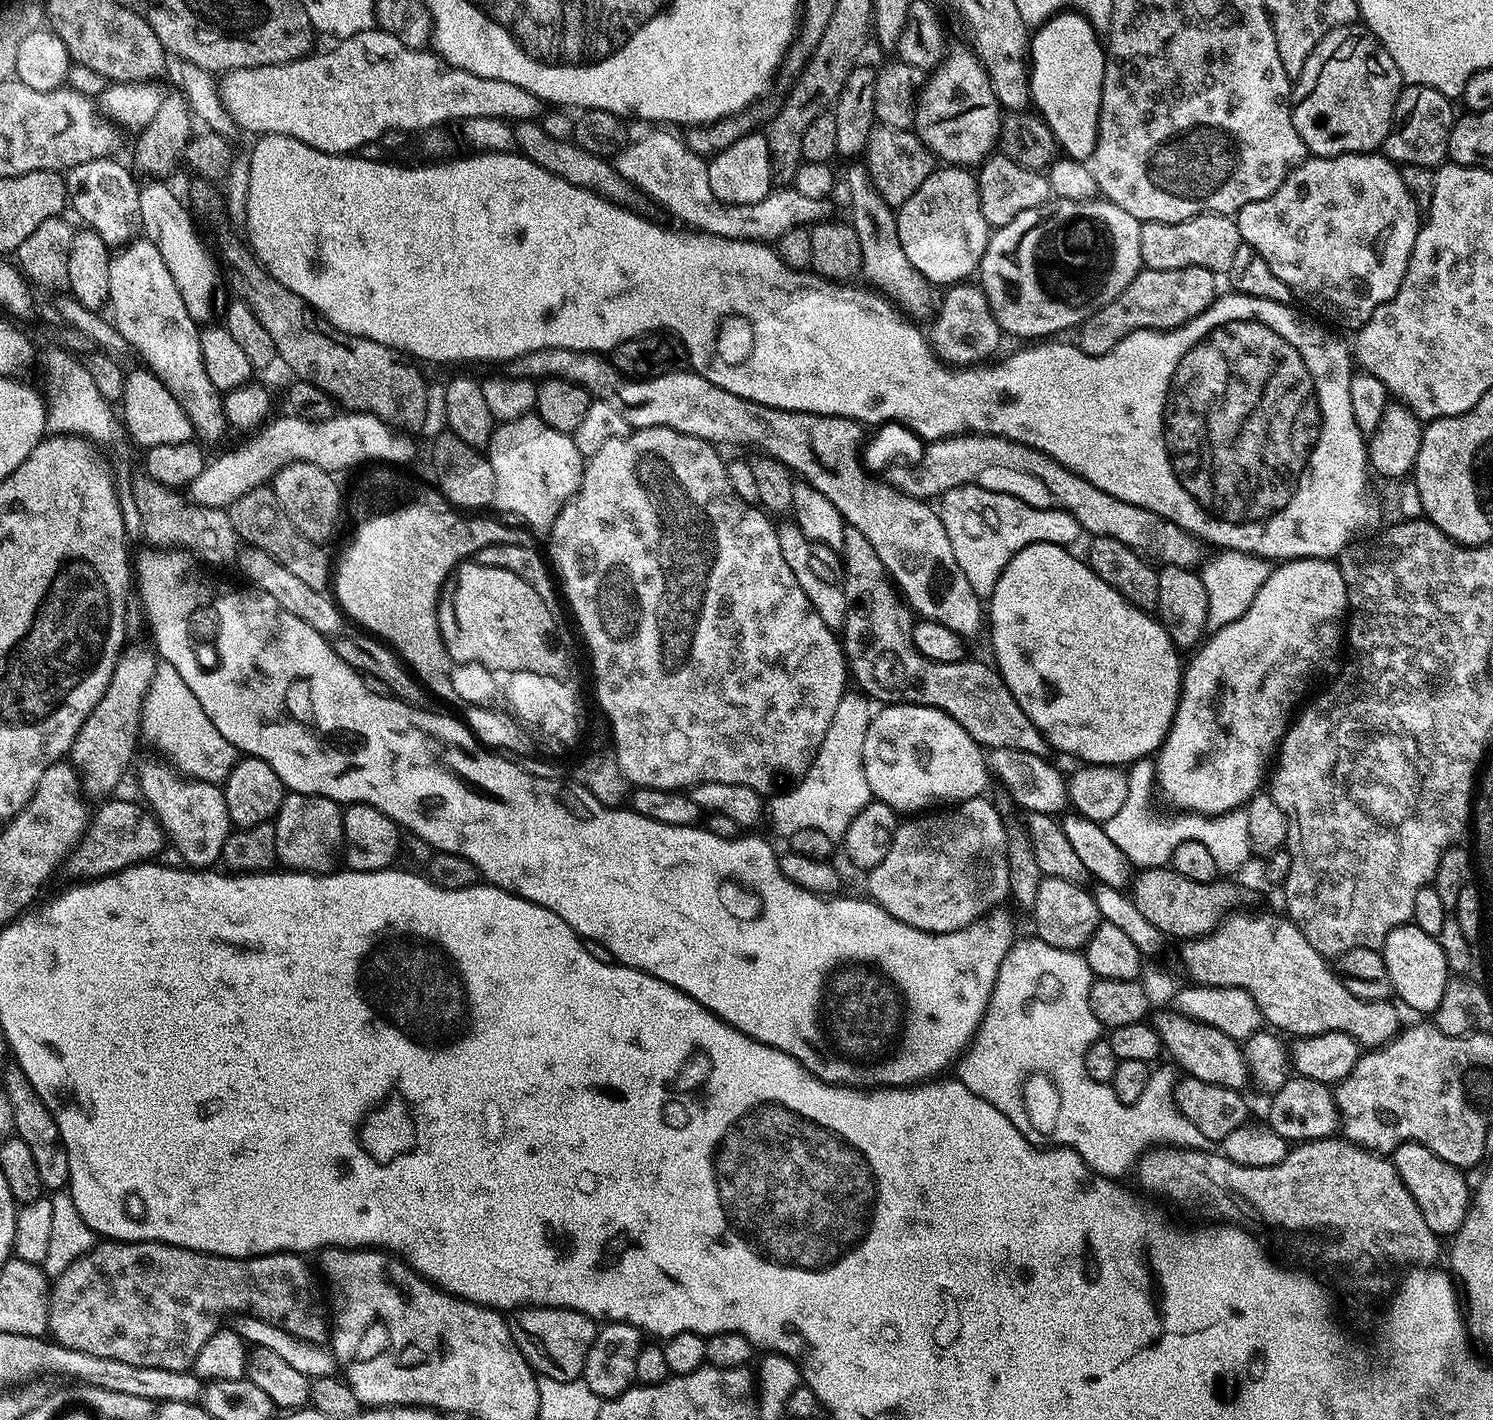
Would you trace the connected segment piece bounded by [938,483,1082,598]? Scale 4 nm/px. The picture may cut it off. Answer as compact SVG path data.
M979 483L964 484L944 493L938 504L941 520L946 526L946 534L950 538L950 546L954 546L954 558L958 558L958 566L962 566L962 574L966 574L966 582L981 598L991 597L994 586L1002 574L1002 570L1010 562L1010 558L1016 552L1021 552L1031 544L1062 544L1072 546L1082 529L1079 522L1063 508L1051 506L1052 508L1035 508L1016 496L1007 496L1004 492L991 492L988 488L980 488Z

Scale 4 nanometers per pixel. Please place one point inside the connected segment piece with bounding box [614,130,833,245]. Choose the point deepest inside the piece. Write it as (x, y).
(664, 168)

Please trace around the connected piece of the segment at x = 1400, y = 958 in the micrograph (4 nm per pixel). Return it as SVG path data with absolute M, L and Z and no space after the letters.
M1399 924L1384 939L1382 955L1390 974L1392 991L1397 997L1400 995L1399 1003L1409 1004L1416 1012L1435 1013L1438 1002L1442 1002L1442 990L1446 990L1450 979L1446 954L1442 954L1439 939L1426 934L1417 924Z

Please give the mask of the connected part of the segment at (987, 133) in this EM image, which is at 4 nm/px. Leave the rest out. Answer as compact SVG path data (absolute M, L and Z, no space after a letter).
M975 51L947 53L927 77L916 101L914 131L920 141L933 157L941 156L949 165L976 166L997 147L1001 123L1000 103Z

